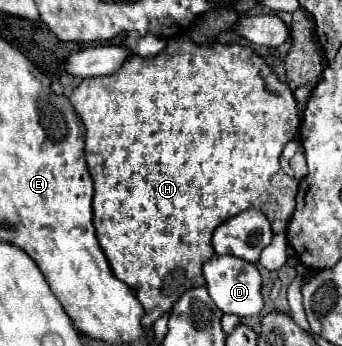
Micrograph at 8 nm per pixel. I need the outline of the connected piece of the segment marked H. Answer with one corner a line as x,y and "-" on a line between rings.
189,36
169,40
167,48
155,56
155,58
141,58
141,56
131,56
123,62
123,66
109,74
109,76
99,76
99,78
85,78
71,94
73,100
71,104
83,118
87,126
87,138
85,138
85,152
87,152
87,166
95,182
95,196
93,196
93,224
97,230
97,240
111,264
113,274
129,284
133,288
135,296
145,308
143,316
143,326
151,328
153,322
163,314
169,312
175,300
189,288
195,286
205,286
205,278
201,274
203,262
207,262
215,250
211,246
211,236
213,230
229,220
231,216
255,208
261,210
267,220
271,222
271,228
275,234
285,234
287,232
287,220
291,220
291,212
295,212
295,180
287,176
281,166
279,166
279,156
289,140
293,140
299,116
297,116
297,102
293,98
293,92
286,83
279,82
271,66
257,56
251,48
241,46
241,44
219,44
213,42
209,46
195,44

